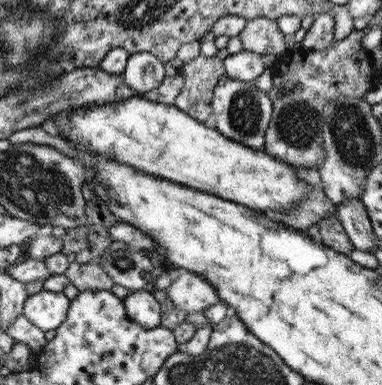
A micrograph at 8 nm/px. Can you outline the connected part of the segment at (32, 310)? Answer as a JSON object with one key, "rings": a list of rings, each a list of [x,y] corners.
{"rings":[[[41,290],[25,299],[22,315],[42,332],[51,331],[65,319],[69,303],[62,291],[55,293]]]}

